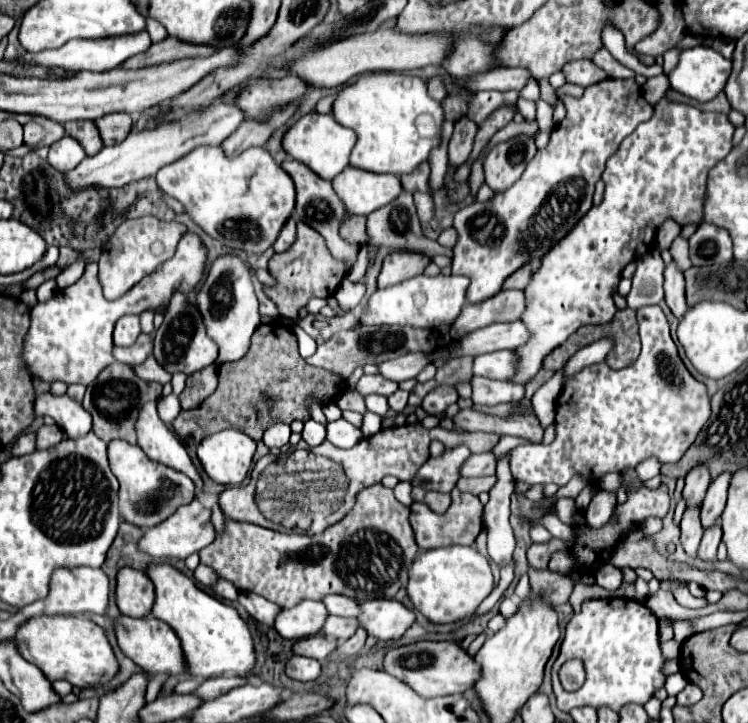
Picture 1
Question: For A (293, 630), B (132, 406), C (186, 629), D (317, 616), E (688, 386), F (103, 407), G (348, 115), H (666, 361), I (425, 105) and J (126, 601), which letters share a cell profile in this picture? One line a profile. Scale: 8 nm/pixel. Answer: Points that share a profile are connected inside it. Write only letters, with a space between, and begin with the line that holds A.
A D
B F
C
E H
G I
J

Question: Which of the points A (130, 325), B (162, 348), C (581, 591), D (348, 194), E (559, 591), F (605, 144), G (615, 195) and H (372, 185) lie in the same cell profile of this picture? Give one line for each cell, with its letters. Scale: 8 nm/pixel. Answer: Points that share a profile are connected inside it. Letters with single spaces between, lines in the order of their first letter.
A
B
C
D H
E
F
G

